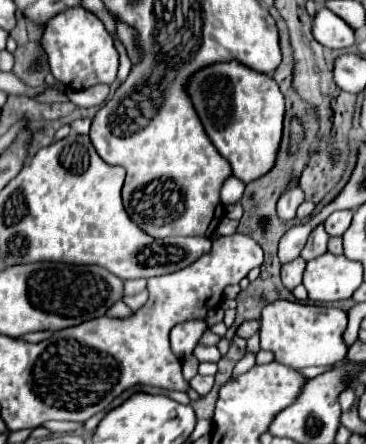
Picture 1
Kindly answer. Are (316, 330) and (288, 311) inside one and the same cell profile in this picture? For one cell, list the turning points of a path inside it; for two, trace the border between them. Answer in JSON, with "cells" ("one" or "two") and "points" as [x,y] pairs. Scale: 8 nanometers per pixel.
{"cells":"one","points":[[302,324]]}

